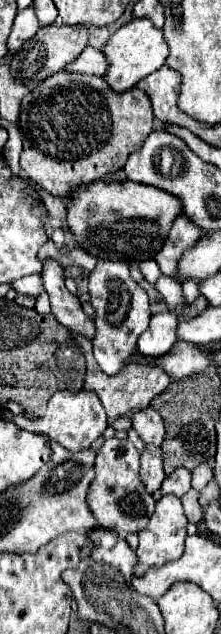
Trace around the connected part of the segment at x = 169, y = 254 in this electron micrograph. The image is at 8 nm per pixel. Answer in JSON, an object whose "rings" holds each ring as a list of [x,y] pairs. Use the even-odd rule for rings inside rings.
{"rings":[[[183,214],[175,218],[163,248],[155,254],[155,262],[159,264],[159,268],[165,276],[177,274],[177,264],[179,264],[183,252],[187,252],[195,246],[197,238],[199,238],[197,234],[199,234],[199,230],[195,230],[195,226],[191,226],[191,222],[187,222],[187,218],[183,218]]]}

